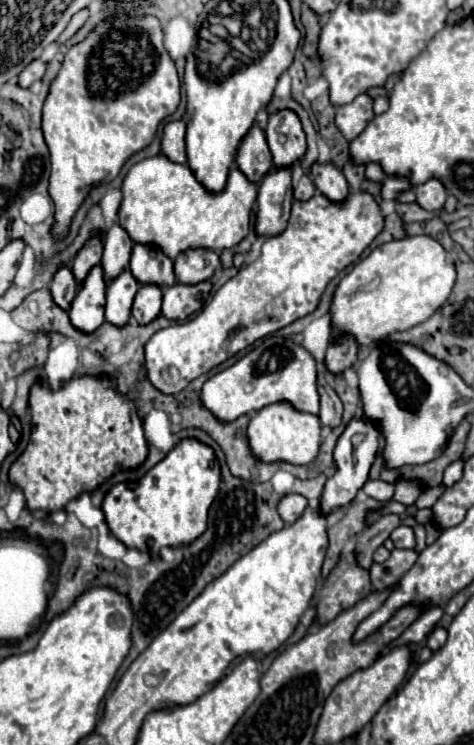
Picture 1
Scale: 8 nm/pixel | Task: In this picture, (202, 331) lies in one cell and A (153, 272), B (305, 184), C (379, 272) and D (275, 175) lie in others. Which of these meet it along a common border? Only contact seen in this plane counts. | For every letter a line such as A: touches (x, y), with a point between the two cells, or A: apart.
A: apart
B: touches (306, 199)
C: touches (362, 255)
D: touches (284, 225)

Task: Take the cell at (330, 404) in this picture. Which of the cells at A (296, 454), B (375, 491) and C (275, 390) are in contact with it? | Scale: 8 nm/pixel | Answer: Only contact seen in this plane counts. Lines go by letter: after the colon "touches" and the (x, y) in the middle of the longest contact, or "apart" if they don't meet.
A: touches (320, 421)
B: apart
C: touches (318, 391)

